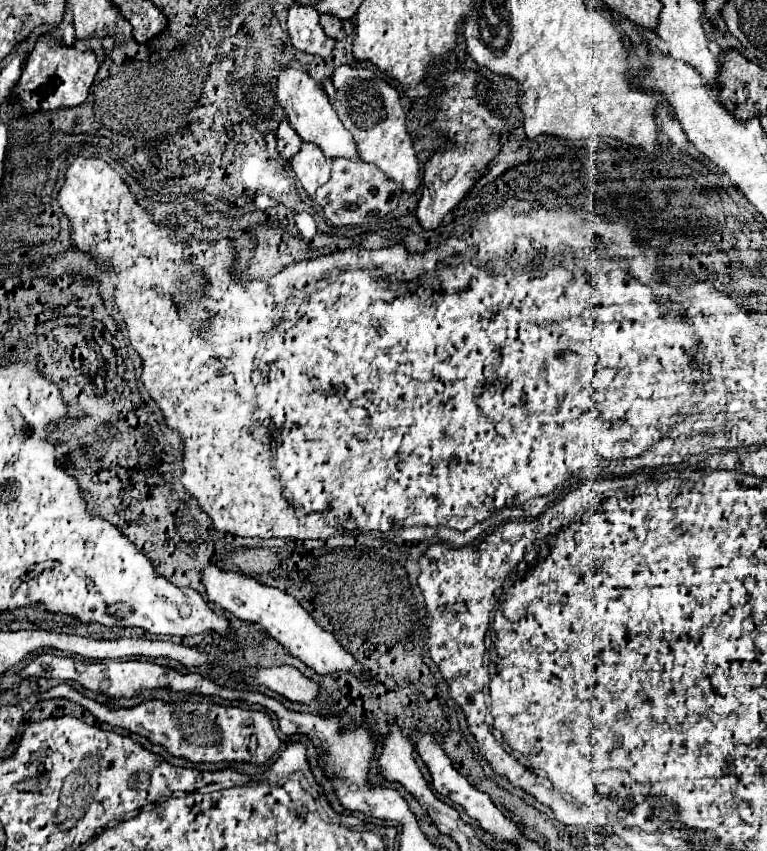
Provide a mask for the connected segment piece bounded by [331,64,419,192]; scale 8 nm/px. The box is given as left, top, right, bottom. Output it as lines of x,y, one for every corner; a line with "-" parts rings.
341,64
333,68
331,82
337,92
333,98
333,108
343,126
353,134
359,158
373,162
403,190
415,192
419,186
419,162
415,158
411,136
405,130
405,112
399,104
397,90
381,80
369,66
361,64

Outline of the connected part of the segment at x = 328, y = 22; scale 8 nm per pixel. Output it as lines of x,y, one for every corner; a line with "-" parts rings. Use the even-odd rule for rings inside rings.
321,14
321,28
325,30
325,34
333,40
341,40
341,38
347,38
353,30
353,24
351,20
341,20
341,18
335,18
335,16
329,16
329,14

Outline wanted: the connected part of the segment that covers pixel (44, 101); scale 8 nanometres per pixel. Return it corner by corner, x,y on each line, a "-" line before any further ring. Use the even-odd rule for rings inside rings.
43,34
37,38
35,48
31,50
23,74
15,86
15,94
21,96
27,112
35,110
57,110
65,106
77,106
87,100
89,86
97,74
99,62
93,50
79,50
75,44
61,44
57,38

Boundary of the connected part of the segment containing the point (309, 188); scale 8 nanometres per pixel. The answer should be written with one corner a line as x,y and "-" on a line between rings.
303,142
301,152
297,152
297,156
293,156
289,164
309,196
313,196
315,190
329,180
331,166
327,162
327,156
317,148
317,144

